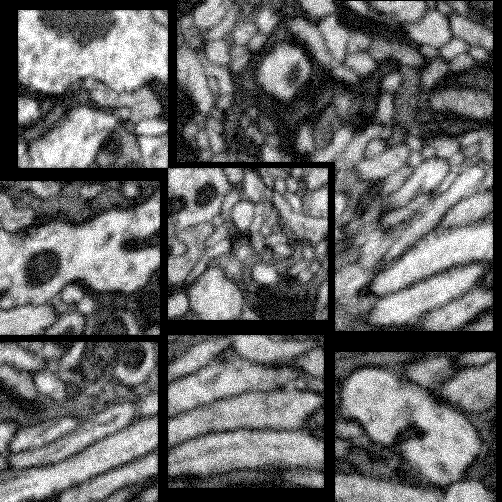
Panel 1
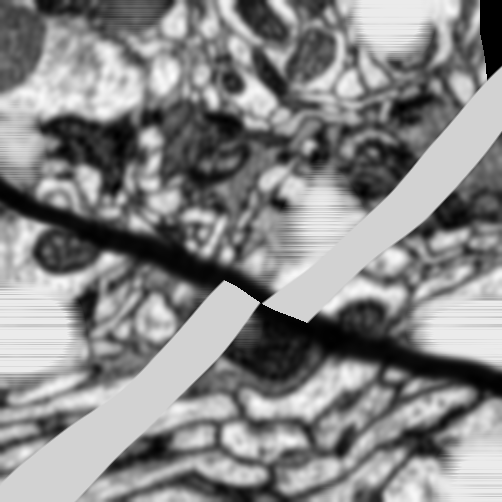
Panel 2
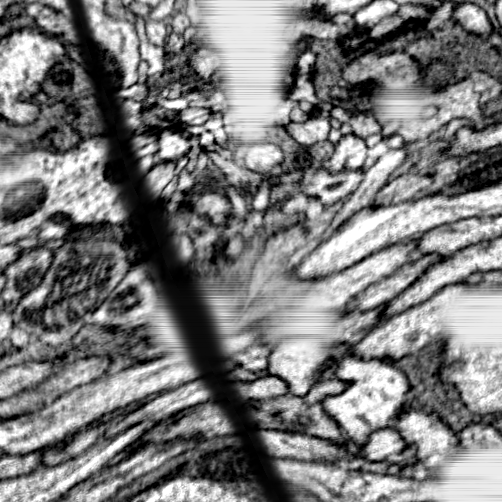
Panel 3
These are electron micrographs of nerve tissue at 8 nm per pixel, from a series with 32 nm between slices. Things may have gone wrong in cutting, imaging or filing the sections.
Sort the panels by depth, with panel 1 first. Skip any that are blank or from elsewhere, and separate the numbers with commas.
1, 3, 2

